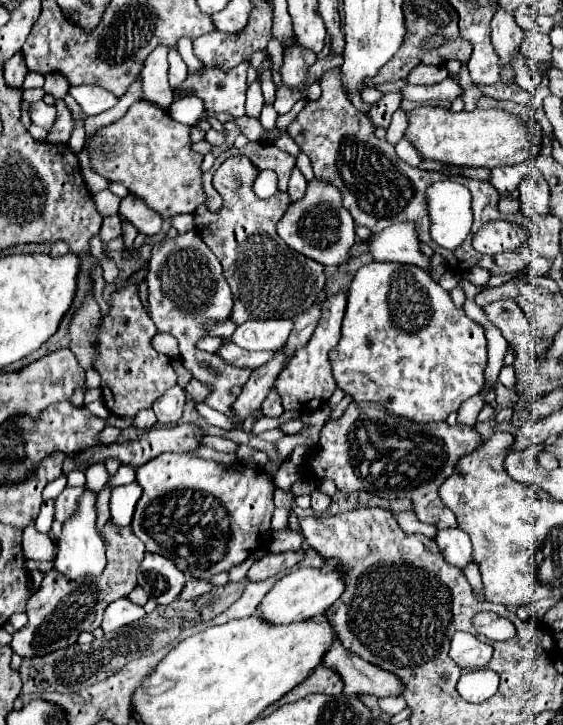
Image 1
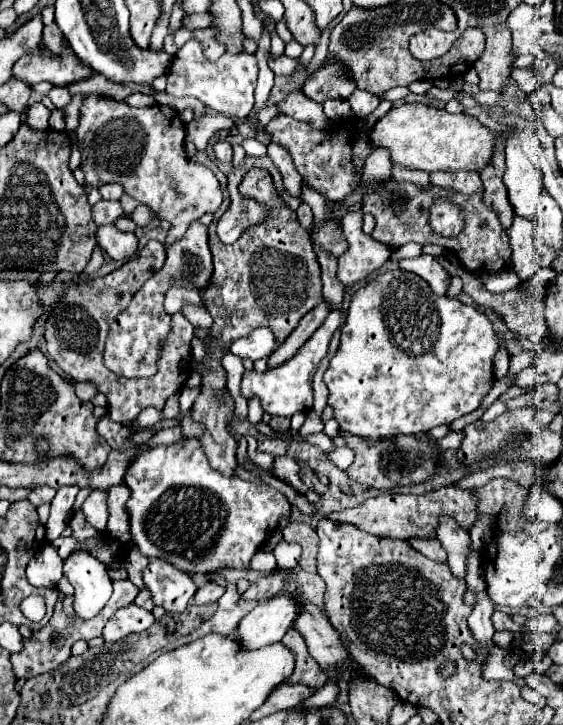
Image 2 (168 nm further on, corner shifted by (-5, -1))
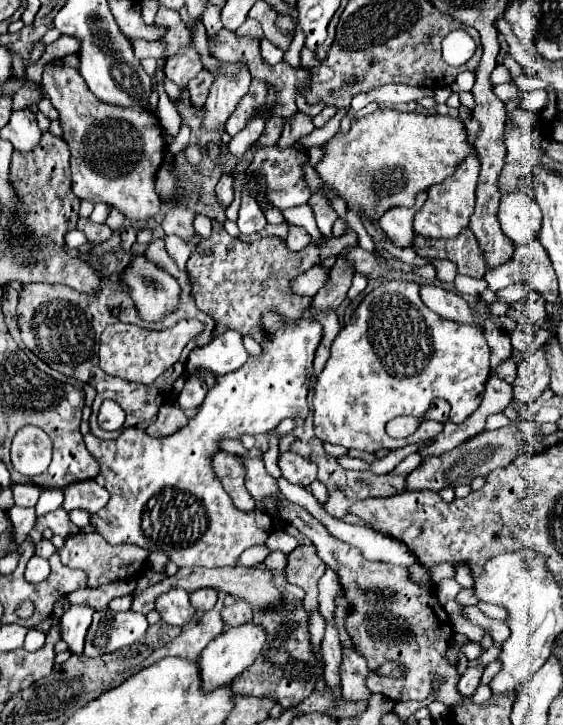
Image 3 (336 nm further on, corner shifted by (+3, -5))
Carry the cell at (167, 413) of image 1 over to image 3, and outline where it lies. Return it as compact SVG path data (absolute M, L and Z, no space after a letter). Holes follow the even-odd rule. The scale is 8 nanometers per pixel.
M190 375L190 377L186 379L184 389L182 389L180 395L176 397L176 403L178 403L184 411L186 411L186 409L198 409L200 403L202 403L202 399L204 399L204 395L206 395L206 391L208 391L206 383L204 383L200 377Z

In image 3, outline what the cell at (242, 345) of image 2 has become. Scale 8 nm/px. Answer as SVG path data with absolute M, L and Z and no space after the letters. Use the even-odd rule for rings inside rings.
M226 331L214 337L212 343L198 347L186 361L186 373L210 371L212 375L226 375L244 365L248 353L238 331Z

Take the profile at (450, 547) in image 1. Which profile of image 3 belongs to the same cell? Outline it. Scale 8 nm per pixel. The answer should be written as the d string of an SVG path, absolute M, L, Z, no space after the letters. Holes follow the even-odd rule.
M476 667L466 669L466 673L464 673L464 675L460 677L460 681L458 681L458 691L460 691L460 695L472 697L474 691L476 691L476 687L478 687L478 683L480 683L480 677L482 677L482 671L480 671L480 669L476 669Z

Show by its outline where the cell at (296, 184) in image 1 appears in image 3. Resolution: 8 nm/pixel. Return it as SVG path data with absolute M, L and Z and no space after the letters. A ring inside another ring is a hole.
M290 225L290 233L288 233L288 237L286 237L284 243L286 243L286 247L288 247L290 251L298 253L298 251L302 251L304 247L308 247L308 243L310 243L310 235L308 235L302 227Z

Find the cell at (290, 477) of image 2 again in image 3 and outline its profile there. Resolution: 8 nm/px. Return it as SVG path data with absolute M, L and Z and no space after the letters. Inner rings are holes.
M164 403L158 411L158 419L150 423L150 427L146 429L150 435L158 437L158 435L172 435L178 429L182 429L188 423L188 417L184 415L184 411L174 405L174 403Z

